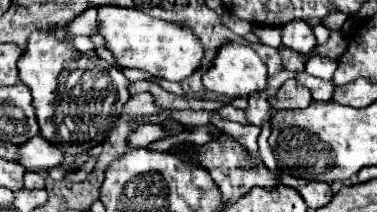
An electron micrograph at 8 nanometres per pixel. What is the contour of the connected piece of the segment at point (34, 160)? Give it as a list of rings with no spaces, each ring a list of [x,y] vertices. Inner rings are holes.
[[[35,136],[27,144],[19,146],[19,162],[27,170],[49,170],[55,166],[63,166],[65,154],[43,136]]]

